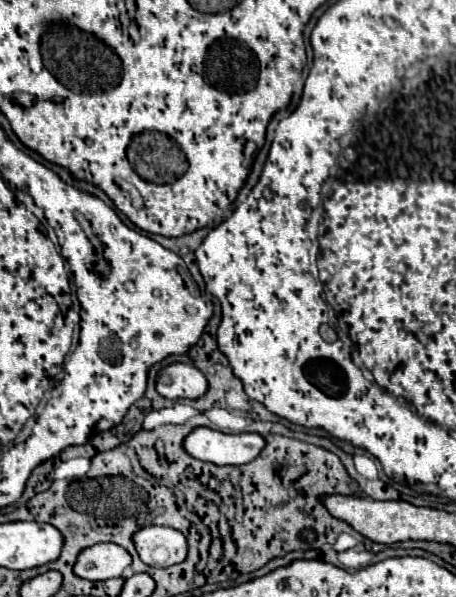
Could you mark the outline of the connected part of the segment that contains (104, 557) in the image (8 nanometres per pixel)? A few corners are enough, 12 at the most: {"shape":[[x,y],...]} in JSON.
{"shape":[[115,543],[85,547],[73,565],[81,579],[121,577],[131,555]]}

